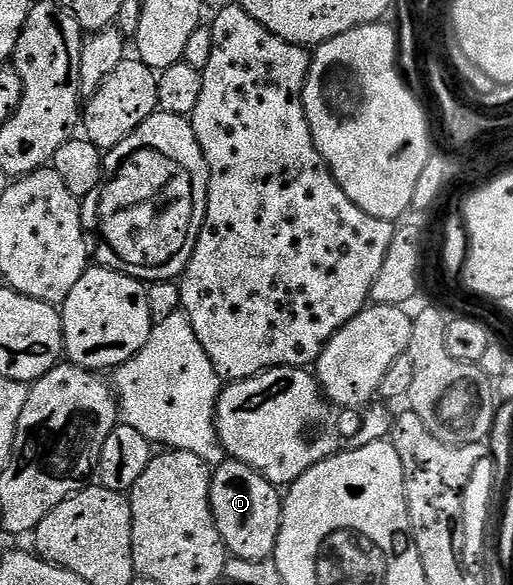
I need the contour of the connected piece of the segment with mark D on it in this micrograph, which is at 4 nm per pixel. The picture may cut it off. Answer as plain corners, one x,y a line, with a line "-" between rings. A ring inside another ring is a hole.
232,459
213,469
209,502
226,550
239,559
268,561
275,551
281,530
282,494
259,471
-
278,493
278,494
277,494

